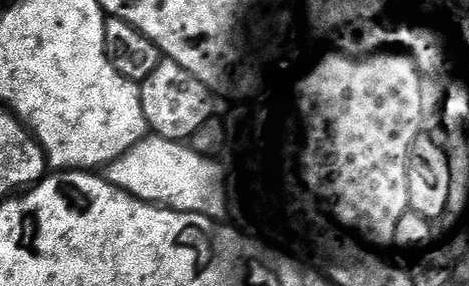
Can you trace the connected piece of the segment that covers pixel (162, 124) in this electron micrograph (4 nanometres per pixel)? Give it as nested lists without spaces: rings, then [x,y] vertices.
[[[162,58],[159,65],[155,65],[151,75],[139,85],[141,89],[141,104],[143,117],[149,123],[150,132],[156,138],[170,139],[176,143],[187,141],[203,121],[214,118],[213,99],[211,89],[199,81],[183,65],[175,61]]]

